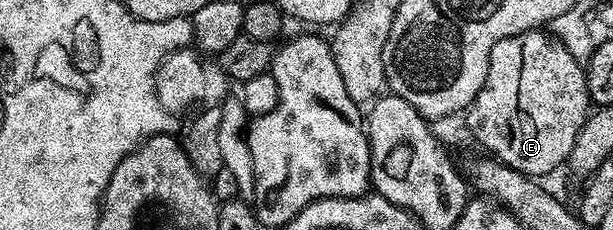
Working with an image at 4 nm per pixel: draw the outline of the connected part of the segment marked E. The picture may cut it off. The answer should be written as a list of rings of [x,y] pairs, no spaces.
[[[542,28],[530,29],[509,39],[501,39],[501,43],[493,47],[489,55],[488,77],[466,110],[467,129],[470,136],[472,133],[491,152],[488,154],[494,160],[521,171],[527,177],[543,179],[546,173],[566,162],[592,105],[587,93],[587,74],[581,62],[550,32]]]

